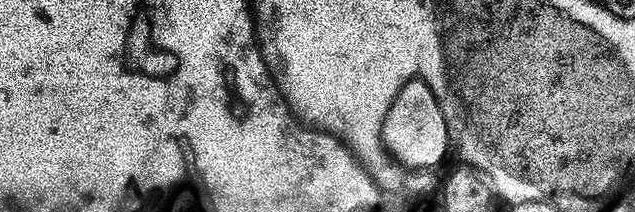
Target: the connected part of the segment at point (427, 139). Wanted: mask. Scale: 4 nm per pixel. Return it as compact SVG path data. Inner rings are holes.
M415 79L402 89L383 123L383 141L388 151L412 170L432 171L445 159L452 138L440 102L434 97L427 80Z

